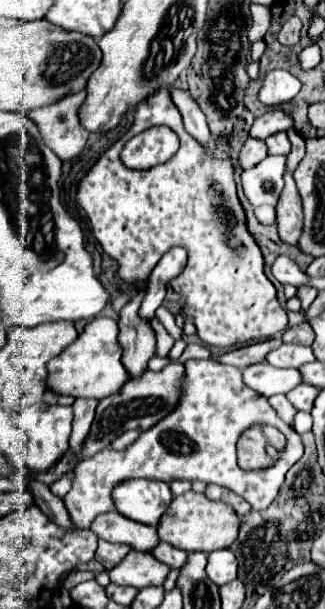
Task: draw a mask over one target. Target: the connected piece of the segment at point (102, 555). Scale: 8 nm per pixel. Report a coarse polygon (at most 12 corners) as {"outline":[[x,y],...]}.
{"outline":[[98,540],[96,560],[112,570],[132,548]]}

